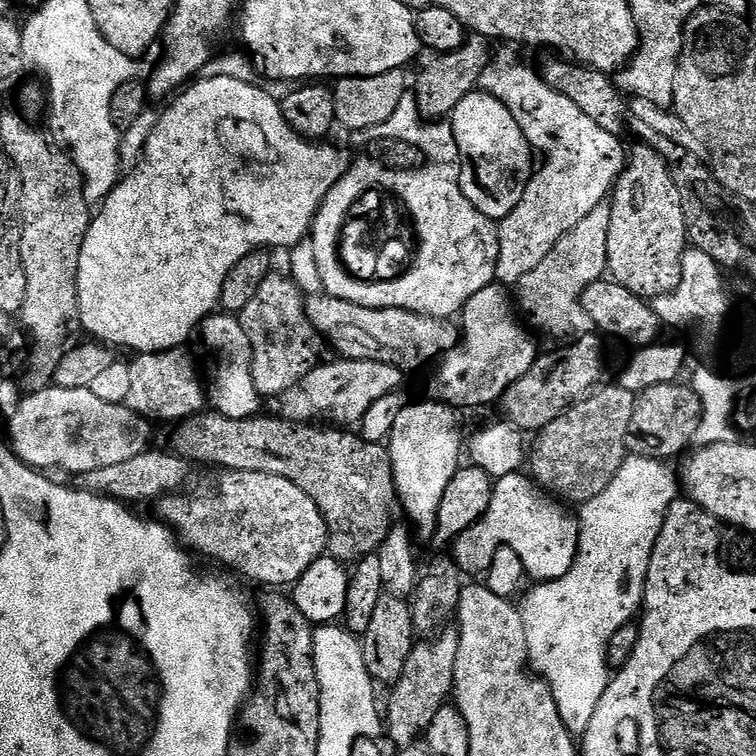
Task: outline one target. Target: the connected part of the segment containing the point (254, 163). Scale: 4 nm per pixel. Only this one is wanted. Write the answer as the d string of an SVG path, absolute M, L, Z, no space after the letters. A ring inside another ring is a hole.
M238 78L197 79L189 83L167 105L169 108L165 112L163 110L159 113L159 120L154 126L154 132L150 134L149 141L146 142L140 165L125 175L115 190L99 205L82 242L82 254L78 258L78 306L81 329L85 333L88 331L89 337L117 349L133 348L133 353L136 354L169 352L172 348L187 345L192 331L195 333L219 305L222 282L226 282L226 274L230 274L230 270L234 270L234 266L238 266L238 262L242 262L246 254L261 250L277 250L276 248L289 250L311 233L319 206L326 198L327 192L343 176L346 161L340 157L339 150L331 148L328 142L313 142L298 135L286 122L280 109L280 100L256 87L255 83L240 81Z

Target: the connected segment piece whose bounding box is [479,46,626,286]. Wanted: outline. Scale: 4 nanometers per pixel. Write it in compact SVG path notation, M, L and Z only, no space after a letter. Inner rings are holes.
M512 46L497 47L493 51L490 66L482 70L479 86L479 91L497 96L506 106L506 110L514 114L518 126L522 126L526 134L528 143L539 155L540 152L544 155L544 165L541 168L539 165L533 171L532 181L522 194L522 202L518 202L518 206L514 206L514 210L510 210L508 217L499 221L498 224L500 245L496 263L496 280L507 286L515 286L522 278L522 274L530 274L530 270L534 270L534 266L538 266L538 262L542 262L542 258L546 258L546 254L554 250L562 234L574 230L574 226L578 226L578 222L582 222L582 218L586 218L586 214L590 214L594 206L605 203L609 199L610 193L616 187L616 179L624 171L626 163L626 148L620 145L621 137L602 130L598 122L586 118L586 114L582 114L582 110L578 110L578 106L570 102L570 98L558 94L558 90L549 86L535 67L519 64L520 56L515 51L519 52Z

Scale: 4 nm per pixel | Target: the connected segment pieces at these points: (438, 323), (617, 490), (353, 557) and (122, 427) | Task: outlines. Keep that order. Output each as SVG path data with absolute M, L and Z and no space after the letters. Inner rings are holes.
M327 294L308 296L305 304L311 324L346 360L373 360L392 364L397 370L424 368L431 360L439 361L456 346L452 332L446 330L453 324L448 318L441 319L401 308L367 308Z
M628 454L628 455L627 455L627 456L626 456L626 458L625 458L625 460L624 460L624 461L623 461L623 462L622 462L622 466L621 466L621 470L620 470L620 472L618 472L618 473L616 473L616 474L614 474L614 476L613 476L613 480L612 480L612 481L611 481L611 482L610 482L610 484L609 484L609 485L608 485L608 486L606 486L606 490L603 490L603 491L602 491L602 494L598 494L598 496L597 496L597 497L596 497L596 498L592 498L592 499L590 499L590 500L589 500L589 501L586 501L586 502L585 502L585 503L584 503L584 504L582 504L582 505L579 505L579 508L578 508L578 519L579 519L579 526L580 526L580 537L579 537L579 538L578 538L578 544L577 544L577 558L576 558L576 562L575 562L575 564L574 564L574 566L573 566L573 568L572 568L572 569L571 569L571 570L569 570L569 573L568 573L568 574L563 574L563 576L562 576L562 578L558 578L558 579L557 579L557 580L554 580L554 581L546 581L546 582L544 582L544 583L541 583L541 582L540 582L540 583L537 583L537 584L536 584L536 585L535 585L535 586L532 586L532 587L536 587L536 588L532 588L532 589L530 589L530 590L529 590L529 592L528 592L528 593L526 593L526 592L527 592L527 591L525 591L525 592L524 592L524 593L523 593L523 596L524 596L524 595L525 595L525 596L524 596L524 601L522 601L522 602L521 602L521 601L519 601L519 604L518 604L518 607L519 607L519 610L520 610L520 617L521 617L521 618L522 618L522 626L526 626L526 642L527 642L527 643L528 643L528 662L529 662L529 665L530 665L530 667L531 667L531 669L532 669L532 671L533 671L533 673L535 673L535 675L537 675L537 676L539 676L539 677L541 677L541 678L543 678L543 680L544 680L544 681L546 681L546 682L547 682L547 683L548 683L548 689L549 689L549 690L550 690L550 691L552 691L552 693L553 693L553 694L554 694L554 702L555 702L555 703L556 703L556 705L557 705L557 706L558 706L558 714L562 714L562 722L563 722L563 723L564 723L564 725L565 725L565 726L567 726L567 728L568 728L568 731L569 731L569 732L571 732L571 733L573 733L573 734L582 734L582 733L584 733L584 732L585 732L585 730L587 730L587 729L588 729L588 727L589 727L589 726L590 726L590 718L594 718L594 710L598 710L598 702L599 702L599 701L600 701L600 699L601 699L601 698L602 698L602 694L603 694L603 693L604 693L604 691L605 691L605 690L606 690L606 686L607 686L607 685L608 685L608 681L609 681L609 679L610 679L610 665L609 665L609 663L608 663L608 643L609 643L609 642L610 642L610 638L611 638L611 637L612 637L612 635L614 635L614 634L615 634L615 632L617 632L617 631L618 631L618 630L622 630L622 626L626 626L626 625L627 625L627 624L631 624L631 623L633 623L633 621L635 621L635 620L636 620L636 619L637 619L637 616L638 616L638 613L639 613L639 612L640 612L640 611L641 611L641 608L642 608L642 605L643 605L643 603L644 603L644 587L645 587L645 586L646 586L646 574L647 574L647 573L648 573L648 567L649 567L649 566L650 566L650 554L654 554L654 542L658 542L658 534L659 534L659 533L660 533L660 531L661 531L661 530L662 530L662 522L663 522L663 521L664 521L664 519L665 519L665 518L666 518L666 514L667 514L667 513L668 513L668 511L669 511L669 510L670 510L670 506L671 506L671 505L672 505L672 503L674 503L674 501L676 501L676 499L678 499L678 476L677 476L677 473L676 473L676 476L675 476L675 474L674 474L674 473L672 473L672 472L671 472L671 470L670 470L670 469L668 469L668 467L669 467L669 465L668 465L668 464L667 464L667 463L664 463L664 462L661 462L661 461L658 461L658 460L654 460L654 459L652 459L652 457L650 457L650 456L641 456L641 457L639 457L639 460L637 460L637 457L635 457L635 456L633 456L633 455L631 455L631 454ZM635 468L636 468L636 472L637 472L637 474L638 474L638 475L640 475L640 480L641 480L641 482L642 482L642 483L644 483L644 484L648 484L648 488L640 488L640 489L638 489L638 490L637 490L637 492L635 492L635 490L634 490L634 489L632 489L632 488L624 488L624 477L625 477L625 476L628 476L628 475L630 475L630 474L631 474L631 472L632 472L632 471L634 471L634 470L635 470Z
M213 410L197 412L175 425L171 447L177 456L189 462L198 460L202 464L217 464L217 469L229 472L261 472L274 474L294 482L318 506L328 527L327 555L345 566L352 566L367 555L377 553L380 544L387 538L394 524L392 511L397 511L396 483L392 477L392 463L387 447L383 443L368 443L362 435L339 432L336 428L312 428L311 423L300 423L281 419L279 415L257 414L246 418L228 418Z
M53 384L40 392L27 393L21 399L18 412L7 421L10 447L17 458L37 470L50 471L58 468L79 476L115 463L126 462L149 449L153 424L147 417L138 415L125 403L105 402L89 388L64 388Z

